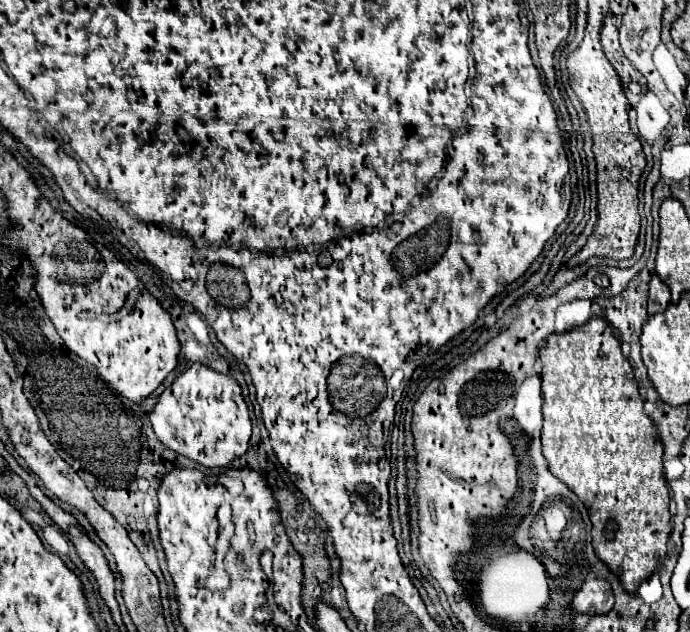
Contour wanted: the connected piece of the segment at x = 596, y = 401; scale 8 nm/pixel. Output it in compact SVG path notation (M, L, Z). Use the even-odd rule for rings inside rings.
M592 316L588 322L584 322L582 326L574 326L568 332L562 334L550 334L548 336L548 346L540 352L542 358L542 396L544 396L544 428L542 428L542 448L544 448L544 456L552 468L552 472L584 502L584 506L588 508L590 514L590 522L592 522L592 544L596 554L600 556L602 562L606 562L610 566L610 570L620 578L622 586L628 592L636 592L638 584L642 580L646 580L652 570L658 566L658 562L662 562L666 558L666 542L668 536L672 532L670 526L670 494L668 494L668 486L664 480L664 470L662 470L662 442L660 436L650 420L650 416L644 412L644 400L638 392L638 380L632 374L632 366L630 362L624 358L622 350L620 350L620 340L614 336L612 326L600 318L600 316Z

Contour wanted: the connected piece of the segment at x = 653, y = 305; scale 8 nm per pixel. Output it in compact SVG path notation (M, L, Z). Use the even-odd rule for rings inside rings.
M658 274L652 276L650 280L650 298L648 298L648 314L658 314L664 312L666 306L670 304L670 288L660 280Z

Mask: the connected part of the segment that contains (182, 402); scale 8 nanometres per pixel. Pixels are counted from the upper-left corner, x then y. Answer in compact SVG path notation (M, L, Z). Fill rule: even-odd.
M193 363L158 396L150 410L150 422L166 448L206 468L226 468L232 460L240 458L248 450L252 434L248 406L238 382L200 363Z

